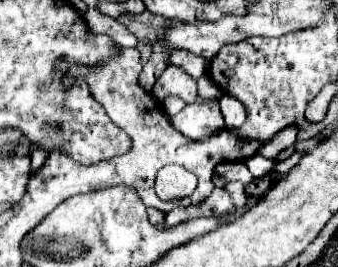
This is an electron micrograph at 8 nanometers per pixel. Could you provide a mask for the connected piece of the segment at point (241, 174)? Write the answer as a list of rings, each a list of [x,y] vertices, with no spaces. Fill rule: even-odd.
[[[221,163],[217,169],[215,169],[215,175],[225,179],[225,181],[241,181],[243,185],[251,183],[253,181],[253,175],[249,173],[247,165],[245,163]]]

